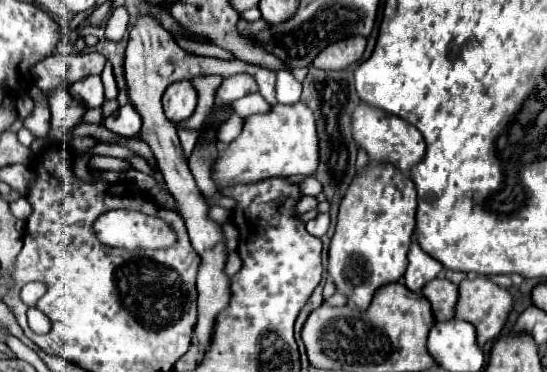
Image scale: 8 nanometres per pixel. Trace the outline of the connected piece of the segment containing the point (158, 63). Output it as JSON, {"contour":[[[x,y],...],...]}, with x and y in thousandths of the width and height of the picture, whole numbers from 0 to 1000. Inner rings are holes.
{"contour":[[[278,46],[252,51],[245,78],[238,83],[227,191],[230,191],[230,218],[234,218],[238,277],[241,277],[241,288],[252,293],[252,309],[260,315],[260,347],[256,347],[252,368],[263,384],[274,390],[274,401],[282,411],[282,427],[289,438],[289,454],[300,470],[303,503],[325,546],[325,573],[333,573],[333,583],[340,594],[351,664],[369,691],[369,712],[366,712],[366,728],[362,728],[362,868],[358,868],[358,884],[355,884],[355,917],[366,922],[366,954],[369,954],[384,927],[395,847],[417,820],[417,777],[420,777],[417,761],[420,761],[420,750],[410,734],[413,664],[410,664],[410,632],[406,632],[402,605],[380,589],[380,551],[373,546],[369,519],[358,503],[358,487],[355,487],[355,476],[344,454],[344,433],[333,417],[333,395],[329,395],[329,379],[325,379],[322,341],[318,341],[314,325],[303,320],[293,266],[296,266],[296,250],[303,245],[307,228],[314,228],[322,218],[333,218],[333,212],[351,212],[358,202],[420,207],[420,202],[450,191],[450,196],[468,207],[479,261],[494,282],[505,282],[508,277],[505,272],[505,191],[479,185],[479,180],[468,180],[468,175],[457,175],[457,169],[446,169],[446,164],[435,164],[435,159],[410,164],[410,159],[395,159],[395,153],[362,153],[362,148],[340,142],[336,132],[325,126],[318,99],[307,83],[300,83],[296,67]]]}

